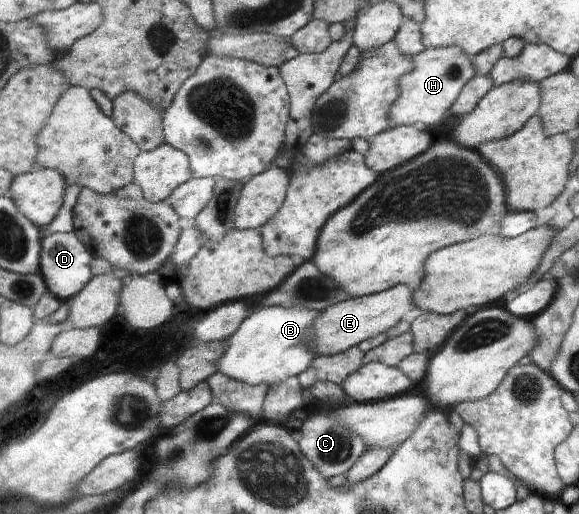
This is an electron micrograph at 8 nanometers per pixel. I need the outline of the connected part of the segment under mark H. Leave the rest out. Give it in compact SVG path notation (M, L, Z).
M460 46L445 48L425 48L414 57L413 71L401 80L401 97L391 110L393 125L424 123L430 129L432 125L440 125L446 111L459 97L468 83L476 76L473 57L470 57Z

